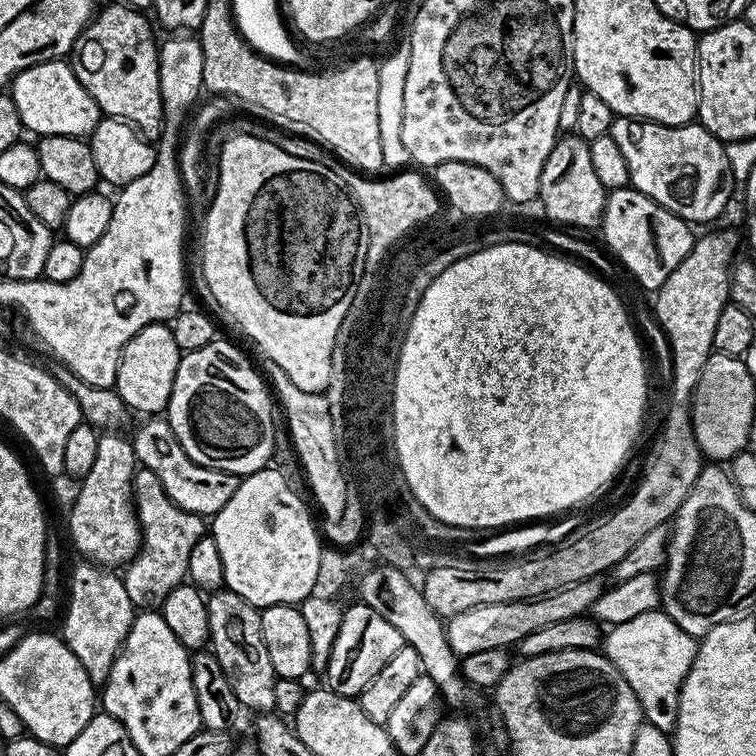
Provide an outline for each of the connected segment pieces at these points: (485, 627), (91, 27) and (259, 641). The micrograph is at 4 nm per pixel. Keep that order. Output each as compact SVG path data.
M603 579L583 580L540 596L536 600L519 600L518 602L490 602L490 606L474 606L464 610L462 614L447 617L446 631L448 644L457 657L478 654L478 650L508 650L518 646L526 634L534 634L534 630L542 630L546 626L554 626L554 622L573 620L575 616L584 616L603 592L606 584Z
M126 2L101 7L76 40L70 63L78 82L82 82L105 117L125 120L145 140L156 142L164 130L160 50L152 33L153 21L144 16L147 15L141 9L131 8Z
M216 590L207 597L208 602L208 638L210 651L218 658L218 666L222 666L222 674L226 674L226 682L230 682L230 690L249 710L274 709L274 686L277 674L270 662L270 654L266 650L266 642L262 638L260 612L253 604L247 604L241 596L227 590Z

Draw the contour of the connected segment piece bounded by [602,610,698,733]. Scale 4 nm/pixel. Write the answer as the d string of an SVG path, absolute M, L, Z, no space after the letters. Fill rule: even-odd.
M663 610L638 614L638 618L630 618L630 622L611 625L602 640L603 655L619 670L622 678L630 682L643 719L666 733L675 729L682 682L686 674L690 674L697 647L697 637L686 634L686 630Z

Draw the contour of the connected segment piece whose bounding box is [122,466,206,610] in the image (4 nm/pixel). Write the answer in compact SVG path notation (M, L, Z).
M143 466L136 469L132 498L140 524L141 542L136 556L123 569L122 579L136 610L156 610L163 605L170 590L185 583L190 553L198 538L206 535L206 520L179 508L166 494L162 482L158 482L158 474Z

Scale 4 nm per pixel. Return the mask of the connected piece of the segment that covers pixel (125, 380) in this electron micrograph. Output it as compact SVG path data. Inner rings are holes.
M167 323L148 324L122 350L122 358L118 362L115 392L125 406L133 413L160 414L170 402L170 394L174 390L174 374L178 374L181 350L178 342L174 342L174 334Z

